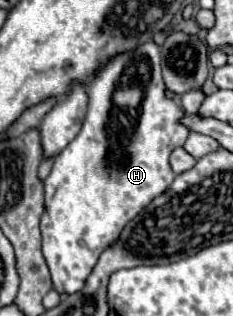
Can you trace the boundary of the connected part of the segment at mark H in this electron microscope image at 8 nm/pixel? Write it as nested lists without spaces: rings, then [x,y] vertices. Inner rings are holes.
[[[148,41],[140,45],[134,51],[122,53],[116,59],[112,59],[106,67],[98,71],[98,75],[88,83],[88,111],[82,123],[82,129],[74,141],[68,143],[68,147],[54,159],[54,167],[44,181],[44,215],[40,219],[42,229],[42,253],[48,263],[52,285],[60,295],[72,295],[84,289],[92,269],[96,267],[96,261],[116,237],[120,237],[120,229],[134,219],[138,213],[142,213],[154,197],[164,193],[164,189],[174,181],[174,173],[168,165],[168,157],[176,147],[182,147],[190,129],[182,123],[184,109],[178,101],[172,101],[166,97],[166,87],[162,81],[162,69],[160,69],[160,49],[154,41]],[[138,81],[142,85],[142,103],[140,103],[140,117],[138,125],[132,133],[132,137],[126,137],[124,131],[108,133],[108,121],[110,121],[110,109],[114,107],[112,95],[116,87],[122,83],[134,83]]]

